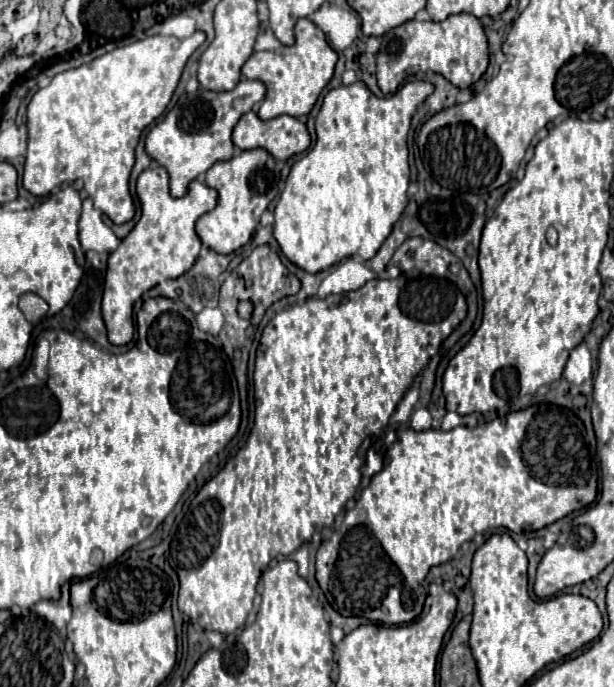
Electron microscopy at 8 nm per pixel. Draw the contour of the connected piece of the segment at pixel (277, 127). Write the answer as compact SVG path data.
M248 111L234 127L232 141L238 149L268 149L272 157L284 161L310 147L310 133L296 117L280 115L276 119L262 121L254 111Z

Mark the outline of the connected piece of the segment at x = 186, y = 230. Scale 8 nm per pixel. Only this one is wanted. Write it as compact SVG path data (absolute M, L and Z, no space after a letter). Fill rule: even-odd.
M149 167L138 177L136 193L142 205L142 217L136 227L122 239L120 247L110 253L108 273L102 297L102 315L112 345L126 345L134 335L134 303L152 287L184 275L200 255L202 241L196 233L196 221L212 211L218 203L218 191L192 181L188 193L174 199L168 193L168 171L164 167Z

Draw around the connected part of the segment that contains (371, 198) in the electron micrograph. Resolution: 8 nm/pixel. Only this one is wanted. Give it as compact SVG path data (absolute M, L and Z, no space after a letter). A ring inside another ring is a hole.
M360 81L326 93L316 117L316 145L298 163L294 163L274 211L274 237L288 261L308 273L318 273L354 257L356 253L360 253L360 259L364 261L378 253L380 245L386 241L394 223L408 205L406 191L410 167L406 137L412 115L432 93L434 85L428 81L410 81L388 97L376 97Z

